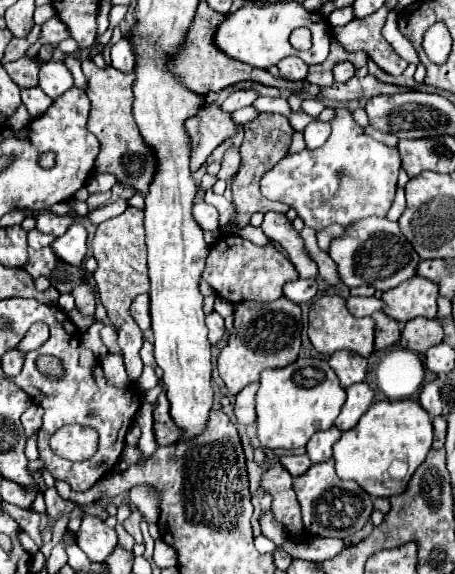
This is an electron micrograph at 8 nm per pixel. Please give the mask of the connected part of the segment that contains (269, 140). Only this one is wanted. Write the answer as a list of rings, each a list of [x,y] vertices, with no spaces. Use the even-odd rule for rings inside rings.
[[[260,114],[256,120],[244,124],[244,142],[240,146],[240,158],[242,158],[242,162],[240,162],[240,168],[238,168],[236,176],[230,182],[232,184],[232,200],[234,200],[236,208],[238,208],[238,218],[236,218],[236,224],[234,224],[232,230],[238,230],[238,228],[246,226],[250,222],[250,216],[254,212],[268,212],[268,210],[276,210],[276,212],[282,212],[282,214],[288,212],[286,204],[264,200],[260,196],[258,182],[260,182],[260,176],[268,168],[276,166],[288,154],[288,146],[290,146],[292,134],[294,134],[292,126],[280,114]]]

